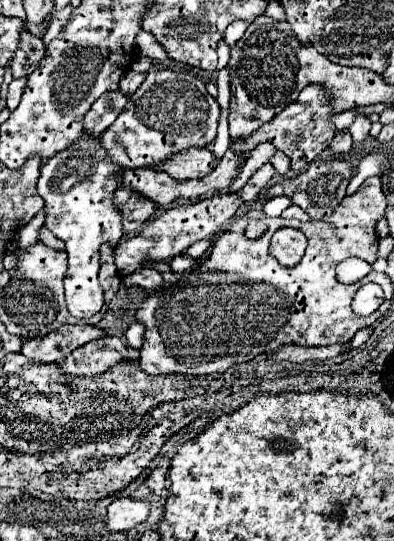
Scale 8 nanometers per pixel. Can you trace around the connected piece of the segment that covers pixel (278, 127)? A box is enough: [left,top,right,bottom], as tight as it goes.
[229,86,333,170]

